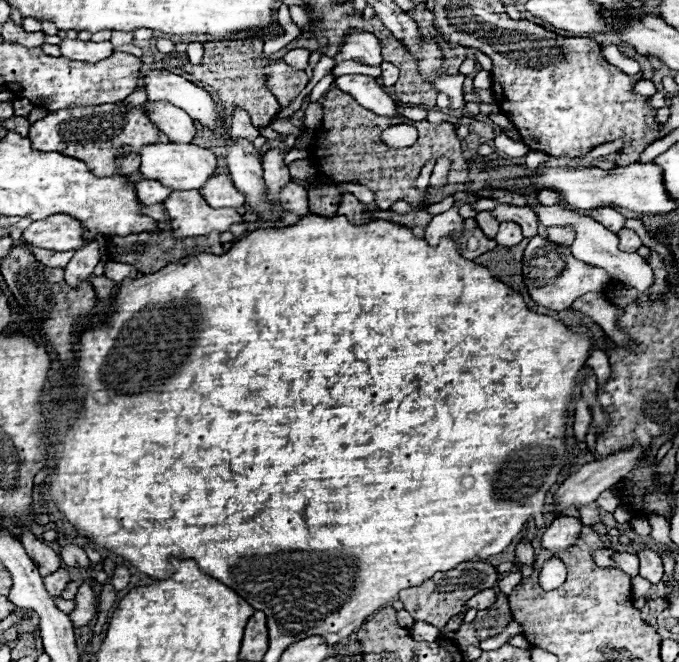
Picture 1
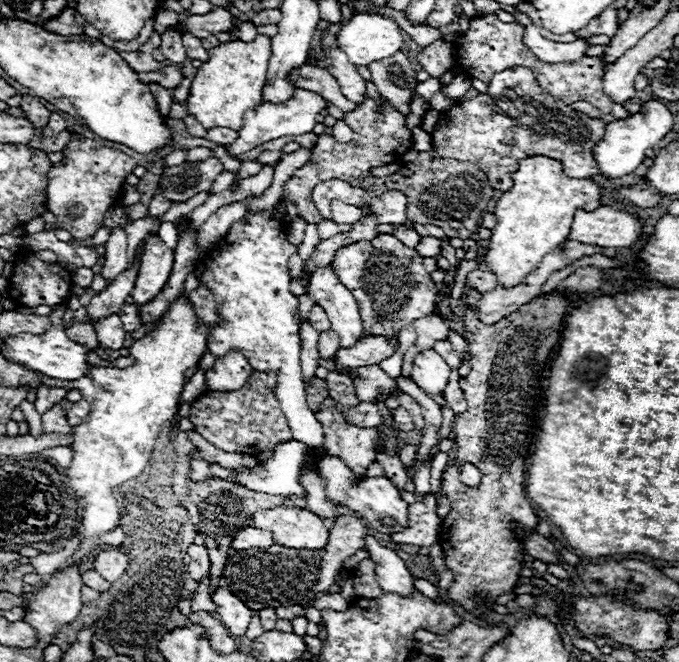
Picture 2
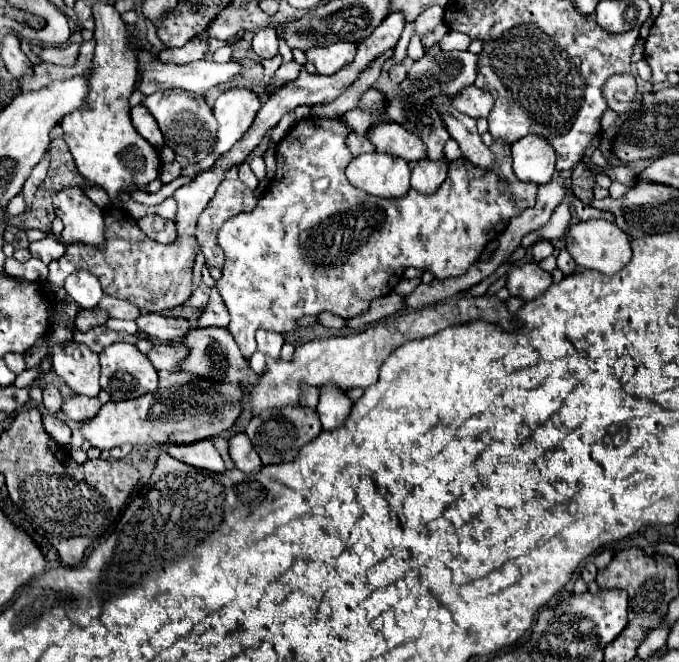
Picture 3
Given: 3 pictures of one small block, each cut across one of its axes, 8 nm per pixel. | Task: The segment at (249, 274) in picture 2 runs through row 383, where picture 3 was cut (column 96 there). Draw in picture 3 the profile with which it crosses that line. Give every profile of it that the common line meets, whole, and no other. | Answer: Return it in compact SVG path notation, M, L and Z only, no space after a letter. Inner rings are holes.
M78 270L70 274L64 282L64 288L80 308L94 308L104 296L100 280L88 270Z

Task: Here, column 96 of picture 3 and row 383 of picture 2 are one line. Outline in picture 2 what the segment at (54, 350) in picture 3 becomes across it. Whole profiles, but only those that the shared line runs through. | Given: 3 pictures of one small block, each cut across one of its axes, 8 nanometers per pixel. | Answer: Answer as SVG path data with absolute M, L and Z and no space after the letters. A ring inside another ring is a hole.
M380 366L352 370L352 378L354 378L354 384L356 384L356 396L360 400L368 400L368 402L376 396L378 388L384 388L386 394L390 396L394 386L396 386L396 380L390 378L386 372L382 372Z

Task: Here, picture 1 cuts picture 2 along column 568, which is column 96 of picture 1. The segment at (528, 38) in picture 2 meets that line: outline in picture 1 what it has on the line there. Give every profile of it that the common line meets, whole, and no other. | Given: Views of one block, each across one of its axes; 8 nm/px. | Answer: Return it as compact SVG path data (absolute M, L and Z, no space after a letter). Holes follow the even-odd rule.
M62 40L60 42L60 50L62 56L68 60L78 60L78 62L98 62L104 60L108 56L112 56L114 46L110 42L90 42L90 40Z

